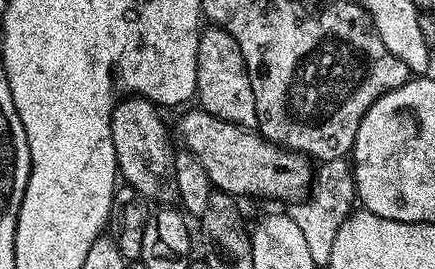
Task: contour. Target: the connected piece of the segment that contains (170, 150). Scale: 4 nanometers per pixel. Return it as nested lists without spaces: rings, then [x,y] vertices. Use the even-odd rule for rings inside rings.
[[[126,96],[115,106],[110,121],[121,181],[154,204],[170,204],[178,197],[176,150],[170,143],[162,114],[163,111],[147,98]]]

